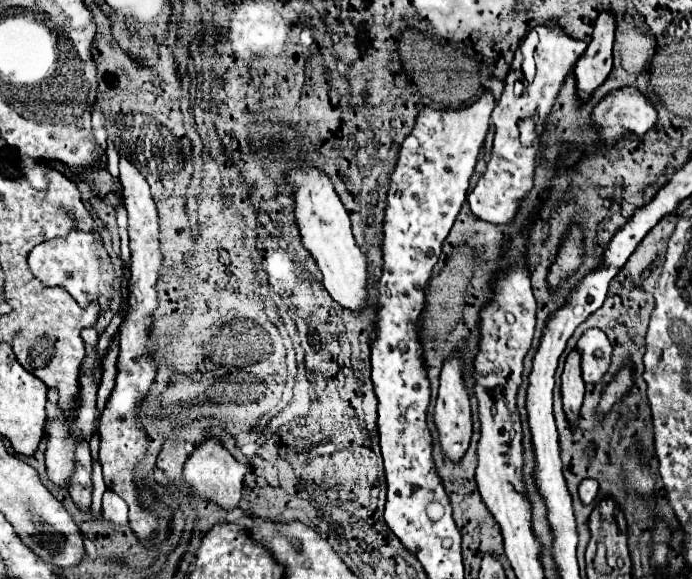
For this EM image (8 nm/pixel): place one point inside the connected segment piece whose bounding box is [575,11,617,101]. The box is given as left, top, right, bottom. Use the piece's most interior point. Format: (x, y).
(592, 69)

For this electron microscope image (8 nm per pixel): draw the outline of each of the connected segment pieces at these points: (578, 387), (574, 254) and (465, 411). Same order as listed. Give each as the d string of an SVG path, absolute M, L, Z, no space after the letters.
M573 349L565 361L565 371L561 375L561 395L563 395L565 415L573 425L585 395L585 381L581 377L581 353L577 349Z
M571 229L571 233L565 237L563 247L559 249L557 261L551 265L551 273L547 277L547 281L553 289L559 287L561 281L567 279L571 273L575 273L577 267L583 263L583 259L581 259L581 255L583 255L581 241L583 241L583 235L581 235L579 229Z
M453 355L451 359L445 361L443 371L441 371L441 385L439 385L439 397L435 405L435 427L439 431L439 445L443 457L449 461L461 461L463 453L469 447L471 439L471 405L469 405L469 395L465 389L465 383L461 379L461 357Z

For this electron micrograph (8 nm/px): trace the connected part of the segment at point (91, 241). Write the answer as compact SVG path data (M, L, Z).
M69 231L67 237L57 237L57 239L49 239L41 245L37 245L31 253L29 253L29 269L33 271L35 277L39 277L39 281L43 281L43 285L47 287L63 287L67 289L81 307L85 307L89 301L93 299L101 299L101 311L103 311L103 303L107 305L113 297L113 267L109 261L107 251L103 249L101 237L97 233L81 233L81 231Z

